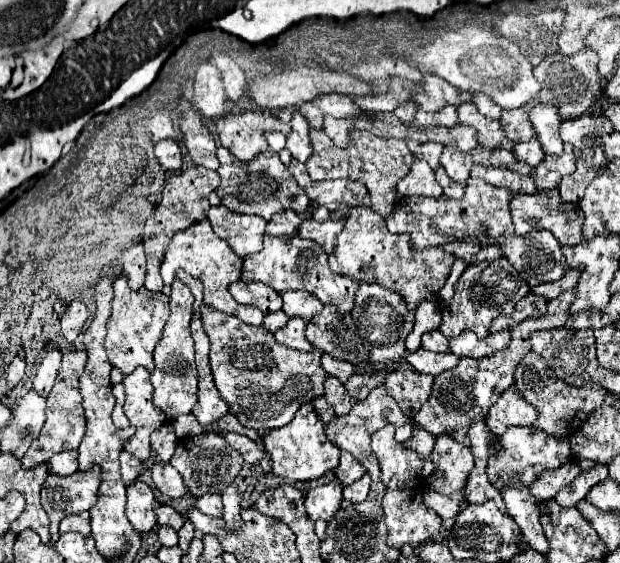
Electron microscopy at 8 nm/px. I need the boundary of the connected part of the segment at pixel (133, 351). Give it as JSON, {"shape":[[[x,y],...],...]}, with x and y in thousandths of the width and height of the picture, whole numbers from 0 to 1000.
{"shape":[[[190,492],[184,499],[184,545],[181,563],[173,570],[173,593],[169,599],[169,618],[174,641],[197,655],[200,666],[210,666],[219,652],[235,652],[239,659],[248,655],[245,627],[252,609],[261,599],[261,586],[274,563],[271,545],[274,529],[265,520],[245,520],[239,513],[213,517],[200,492]]]}

